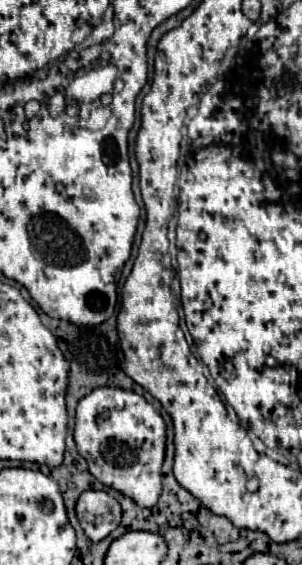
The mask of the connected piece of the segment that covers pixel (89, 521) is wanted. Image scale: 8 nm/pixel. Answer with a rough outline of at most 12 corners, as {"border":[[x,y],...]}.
{"border":[[101,490],[77,500],[77,518],[99,542],[121,524],[119,502]]}

